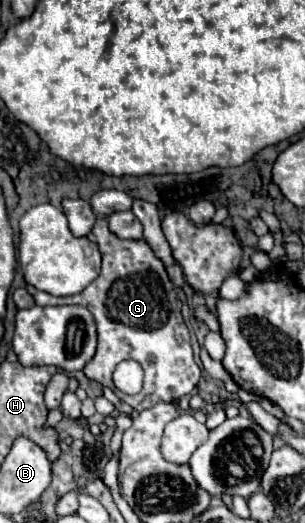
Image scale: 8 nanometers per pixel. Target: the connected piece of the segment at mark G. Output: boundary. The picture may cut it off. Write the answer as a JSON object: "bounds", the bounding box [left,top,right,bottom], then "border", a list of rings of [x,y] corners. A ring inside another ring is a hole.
{"bounds":[28,218,200,410],"border":[[[98,218],[88,234],[102,254],[100,276],[90,282],[80,294],[56,298],[28,286],[40,306],[62,306],[80,304],[88,308],[96,320],[98,348],[96,356],[84,366],[84,374],[116,392],[120,400],[130,404],[134,410],[150,408],[158,402],[174,402],[192,390],[200,382],[200,366],[194,362],[190,330],[180,314],[182,302],[176,288],[172,286],[166,268],[146,240],[118,240],[108,228],[106,218]],[[122,360],[136,360],[144,370],[144,386],[138,394],[128,396],[120,392],[112,382],[112,372]]]}

